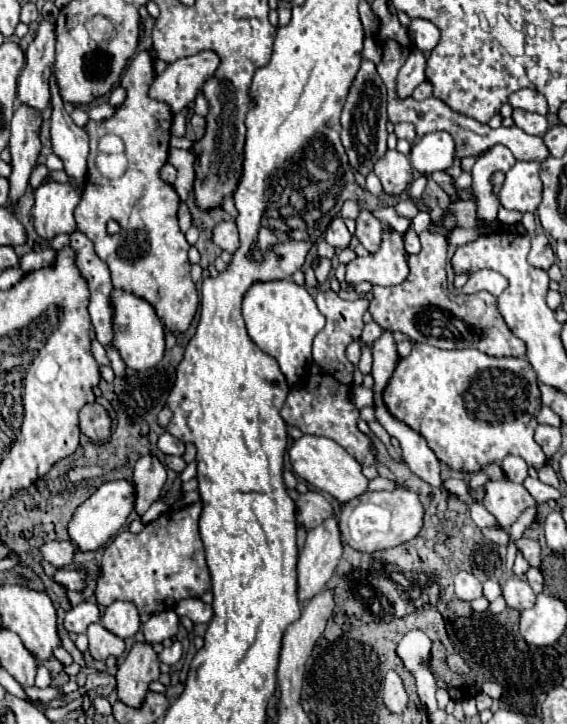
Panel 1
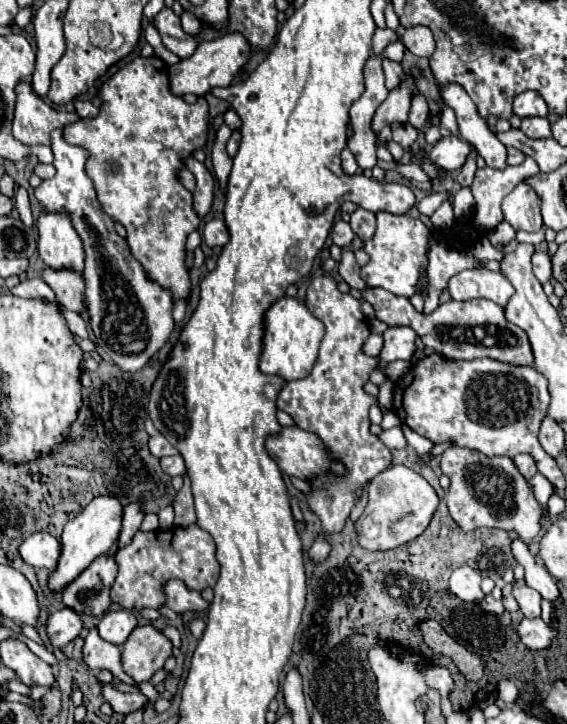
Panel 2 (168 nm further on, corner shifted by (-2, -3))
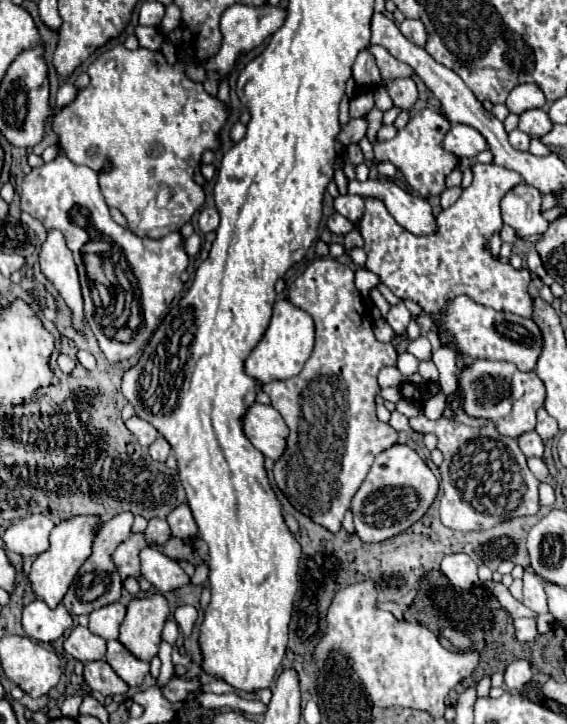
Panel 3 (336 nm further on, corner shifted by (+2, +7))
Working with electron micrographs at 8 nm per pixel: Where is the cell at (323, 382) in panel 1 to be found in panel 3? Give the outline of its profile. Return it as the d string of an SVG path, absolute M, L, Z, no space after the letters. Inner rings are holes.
M332 257L314 259L308 269L290 285L288 301L312 317L316 327L316 345L304 369L296 377L262 385L262 389L270 395L270 405L282 415L290 431L286 449L274 463L272 473L278 489L286 495L294 509L298 509L324 529L336 533L342 525L344 513L350 509L354 493L366 479L374 457L398 443L398 431L376 417L374 403L374 397L380 393L376 381L378 371L386 365L396 365L398 355L394 351L394 345L380 343L374 337L372 319L366 313L362 295L354 285L354 271Z

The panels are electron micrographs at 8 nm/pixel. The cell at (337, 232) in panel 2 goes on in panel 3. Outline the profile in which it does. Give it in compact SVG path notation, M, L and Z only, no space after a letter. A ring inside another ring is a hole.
M334 213L330 219L328 219L328 229L332 231L332 233L336 233L336 235L346 235L346 233L350 233L356 225L352 223L352 221L348 221L346 217L342 217L340 213Z

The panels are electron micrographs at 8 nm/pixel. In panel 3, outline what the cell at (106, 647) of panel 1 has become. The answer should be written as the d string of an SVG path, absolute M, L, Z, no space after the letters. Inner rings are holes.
M74 627L64 641L64 651L78 661L98 661L106 653L106 641L88 631L88 627Z

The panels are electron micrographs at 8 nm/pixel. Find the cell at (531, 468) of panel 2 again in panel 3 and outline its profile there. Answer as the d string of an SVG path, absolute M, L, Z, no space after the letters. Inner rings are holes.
M536 431L522 433L518 437L518 445L526 457L542 457L542 453L544 453L544 441L540 439L540 435Z

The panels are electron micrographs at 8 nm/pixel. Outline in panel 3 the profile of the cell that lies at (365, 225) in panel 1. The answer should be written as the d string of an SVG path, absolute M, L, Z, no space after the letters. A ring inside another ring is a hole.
M338 195L334 199L334 209L352 223L358 223L364 215L364 199L360 195Z

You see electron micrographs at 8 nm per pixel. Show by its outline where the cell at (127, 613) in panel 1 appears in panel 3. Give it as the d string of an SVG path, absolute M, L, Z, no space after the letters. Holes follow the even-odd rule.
M110 603L102 609L96 609L90 613L90 623L88 629L102 637L102 639L116 639L118 637L118 629L124 621L126 615L126 607L122 603Z

